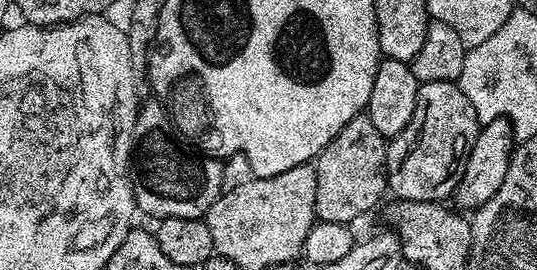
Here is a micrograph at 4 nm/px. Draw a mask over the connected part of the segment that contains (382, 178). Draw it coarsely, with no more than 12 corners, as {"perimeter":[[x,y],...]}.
{"perimeter":[[363,113],[316,160],[314,214],[353,224],[387,194],[388,140]]}

